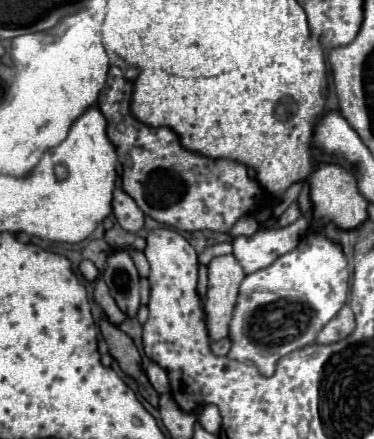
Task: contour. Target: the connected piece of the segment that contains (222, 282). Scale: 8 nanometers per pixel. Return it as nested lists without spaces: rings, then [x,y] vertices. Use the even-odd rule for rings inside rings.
[[[233,254],[217,256],[209,262],[209,288],[205,296],[207,330],[211,340],[221,340],[229,334],[229,322],[235,310],[239,284],[245,272]]]

